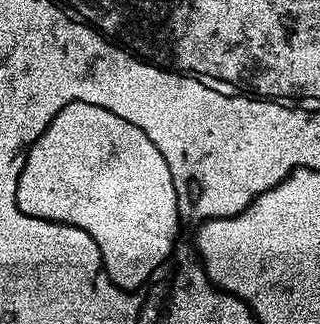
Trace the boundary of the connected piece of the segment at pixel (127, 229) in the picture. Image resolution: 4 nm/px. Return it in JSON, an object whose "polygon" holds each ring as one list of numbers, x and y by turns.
{"polygon":[[73,102,60,108,60,112,54,117,52,124,48,124,48,128,30,145,29,150,25,151,25,156,26,163,20,172,20,180,16,188,16,200,20,212,33,218,68,224,72,228,80,228,84,232,88,232,88,236,92,236,92,240,96,240,96,248,100,248,106,275,122,290,134,292,142,288,138,286,144,285,165,264,166,257,174,250,174,237,178,234,178,222,180,223,176,188,172,184,172,172,168,172,168,164,164,160,160,148,156,148,156,144,152,144,152,140,148,140,148,136,144,132,140,132,140,128,136,128,136,124,128,124,128,120,116,116,116,112,108,112,108,108,100,108,96,104]]}

